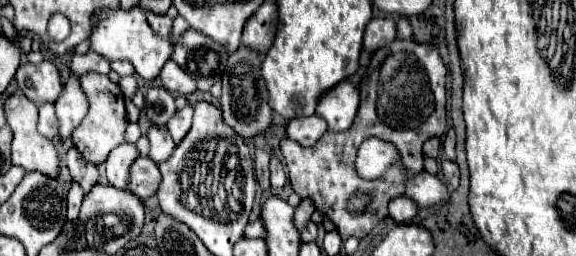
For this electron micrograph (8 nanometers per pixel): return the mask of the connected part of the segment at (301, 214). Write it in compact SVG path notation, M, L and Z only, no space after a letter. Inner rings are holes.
M304 199L304 201L296 207L296 211L294 211L294 227L296 227L300 233L306 229L312 213L314 213L314 207L312 207L312 201L310 201L310 199Z

